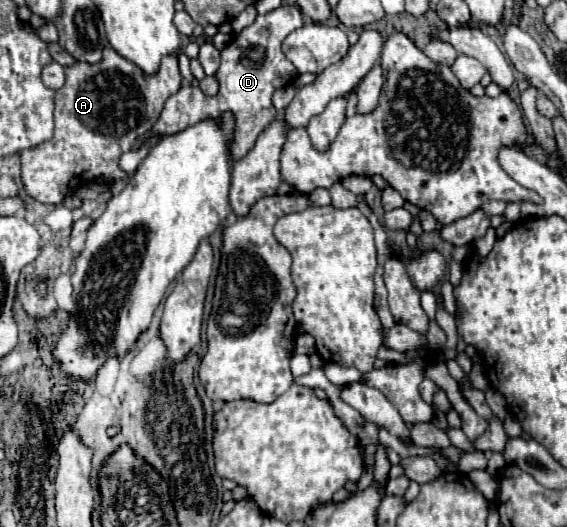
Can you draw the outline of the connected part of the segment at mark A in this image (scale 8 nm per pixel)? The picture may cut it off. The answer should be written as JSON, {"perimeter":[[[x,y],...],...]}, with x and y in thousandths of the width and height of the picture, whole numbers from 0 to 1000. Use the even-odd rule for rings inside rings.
{"perimeter":[[[194,87],[183,91],[183,110],[173,121],[131,118],[127,125],[113,125],[113,137],[116,137],[116,156],[106,171],[95,175],[95,197],[99,197],[95,262],[63,281],[35,288],[42,361],[60,380],[81,387],[109,387],[116,368],[131,364],[134,357],[169,338],[198,338],[198,342],[222,338],[224,330],[208,319],[208,300],[233,281],[233,269],[240,269],[243,258],[254,258],[272,239],[272,231],[282,220],[282,209],[289,205],[289,194],[296,190],[296,182],[314,175],[321,156],[310,106],[289,106],[275,140],[254,140],[240,121],[215,110]]]}

